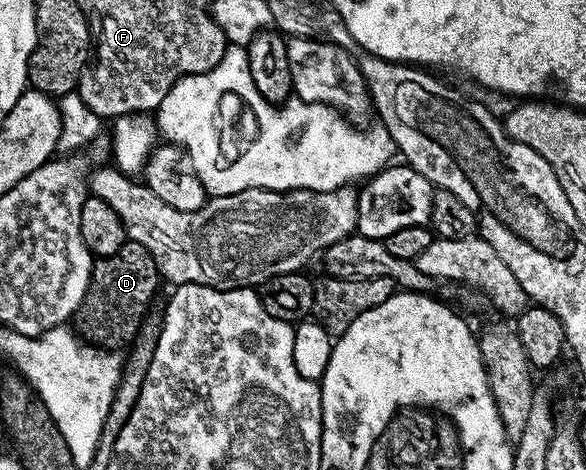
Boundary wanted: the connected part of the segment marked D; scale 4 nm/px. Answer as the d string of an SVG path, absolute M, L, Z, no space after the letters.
M128 241L116 255L106 255L97 258L92 265L92 276L89 277L89 285L85 291L79 311L74 316L74 327L79 338L83 342L103 349L127 348L140 334L140 326L144 323L144 316L150 310L148 304L156 293L156 285L162 281L162 277L154 257L142 245Z

